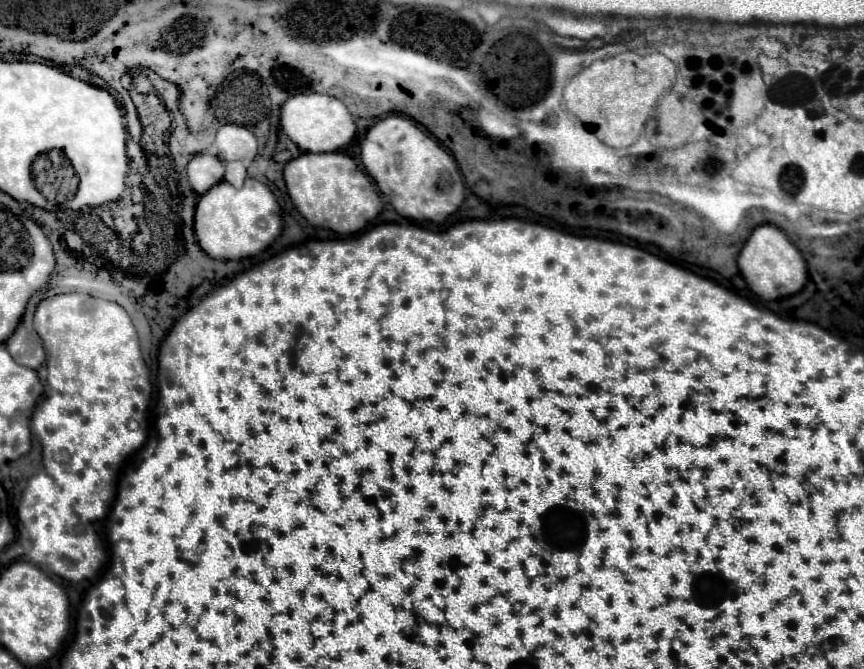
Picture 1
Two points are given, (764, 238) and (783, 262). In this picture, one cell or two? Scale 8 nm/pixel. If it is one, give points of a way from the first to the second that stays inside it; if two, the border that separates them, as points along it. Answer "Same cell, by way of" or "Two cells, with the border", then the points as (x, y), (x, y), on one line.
Same cell, by way of (766, 253)

